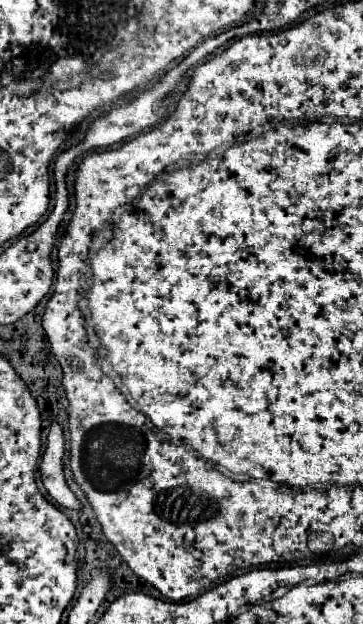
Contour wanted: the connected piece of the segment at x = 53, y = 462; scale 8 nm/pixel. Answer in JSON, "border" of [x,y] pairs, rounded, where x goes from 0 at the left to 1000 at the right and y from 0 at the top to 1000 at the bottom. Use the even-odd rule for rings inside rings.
{"border":[[[143,679],[138,692],[132,692],[132,715],[127,715],[127,724],[116,734],[116,747],[110,747],[116,776],[165,811],[220,817],[226,808],[209,798],[209,792],[193,785],[193,779],[176,766],[171,731],[176,731],[176,696],[160,679]]]}

